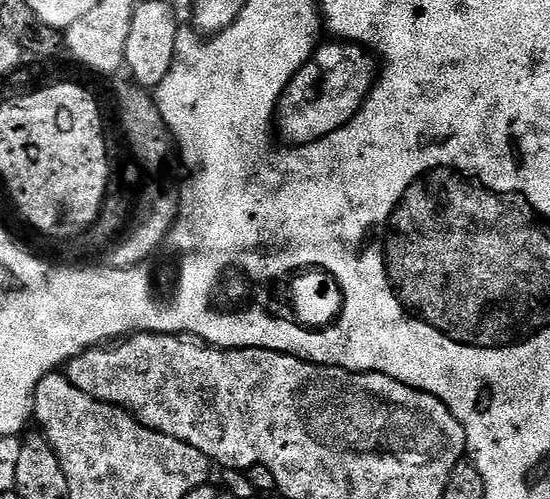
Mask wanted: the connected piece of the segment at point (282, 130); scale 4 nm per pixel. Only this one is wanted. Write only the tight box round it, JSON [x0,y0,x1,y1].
[276,39,380,146]

